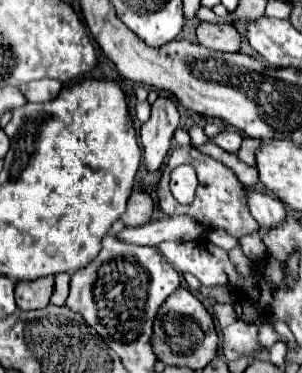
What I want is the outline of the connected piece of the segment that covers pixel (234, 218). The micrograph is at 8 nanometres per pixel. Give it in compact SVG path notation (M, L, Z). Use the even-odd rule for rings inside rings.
M182 145L182 147L176 147L168 159L168 165L162 173L162 179L160 179L160 185L156 189L158 193L158 201L160 201L160 209L166 213L166 215L192 215L198 223L202 223L204 227L212 229L212 227L222 227L226 229L232 237L240 239L248 233L254 233L258 231L258 223L254 221L254 217L250 215L248 211L248 205L246 205L246 189L244 185L238 181L238 177L234 175L234 171L230 167L226 167L224 163L212 159L210 155L204 155L200 151L196 151L192 145ZM184 163L190 163L194 169L196 169L196 175L198 175L198 189L196 189L196 199L192 205L180 205L174 195L170 193L170 179L166 175L172 173L174 167L178 165L184 165Z

